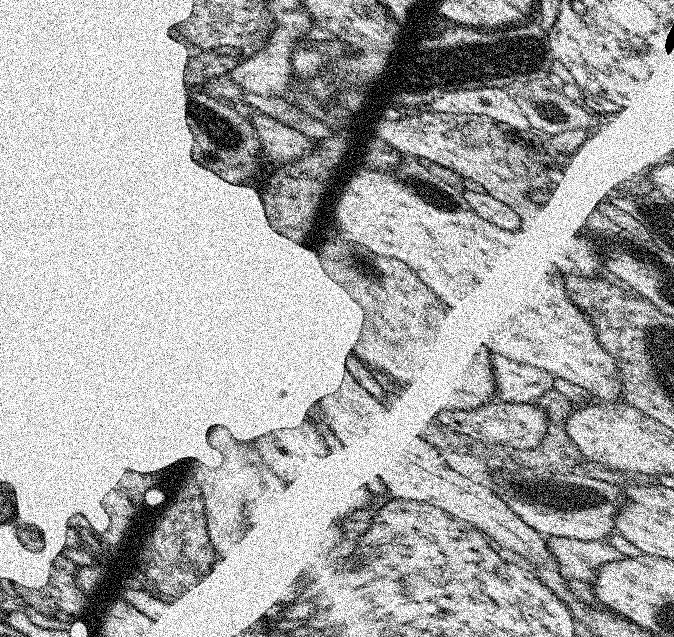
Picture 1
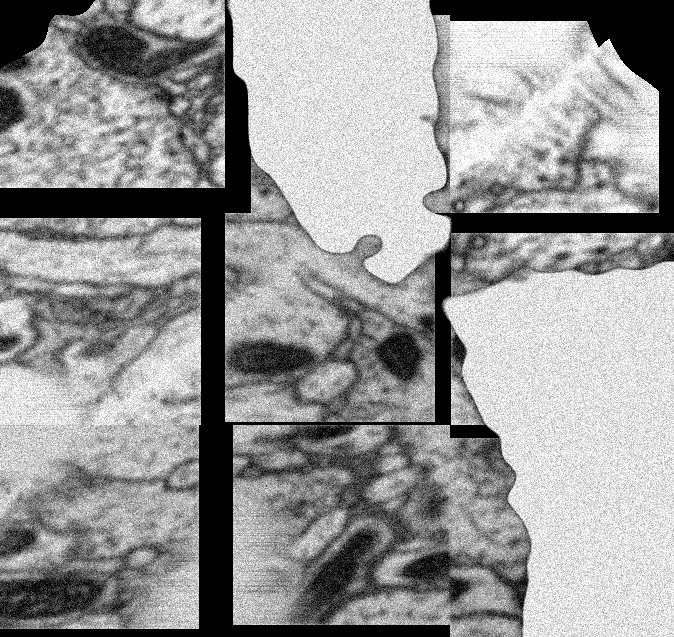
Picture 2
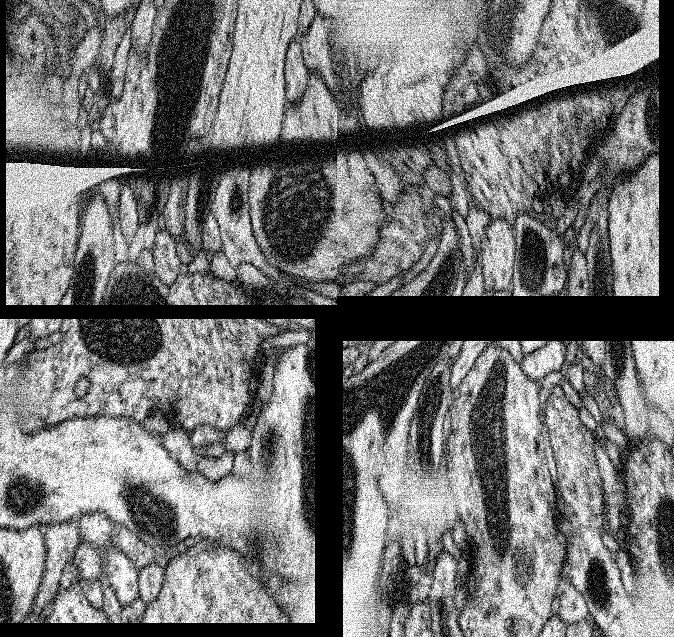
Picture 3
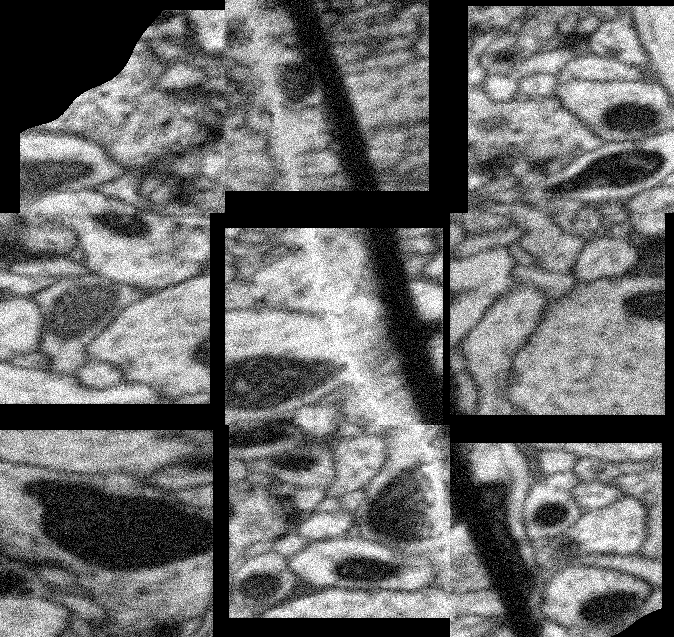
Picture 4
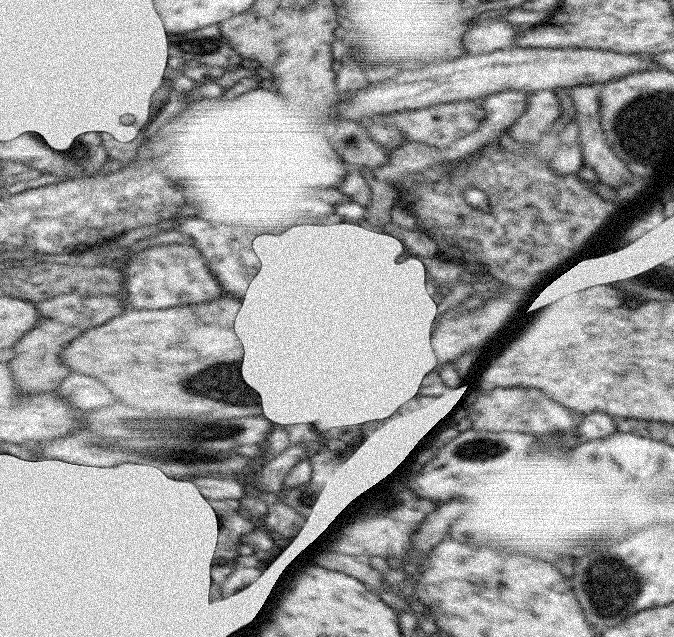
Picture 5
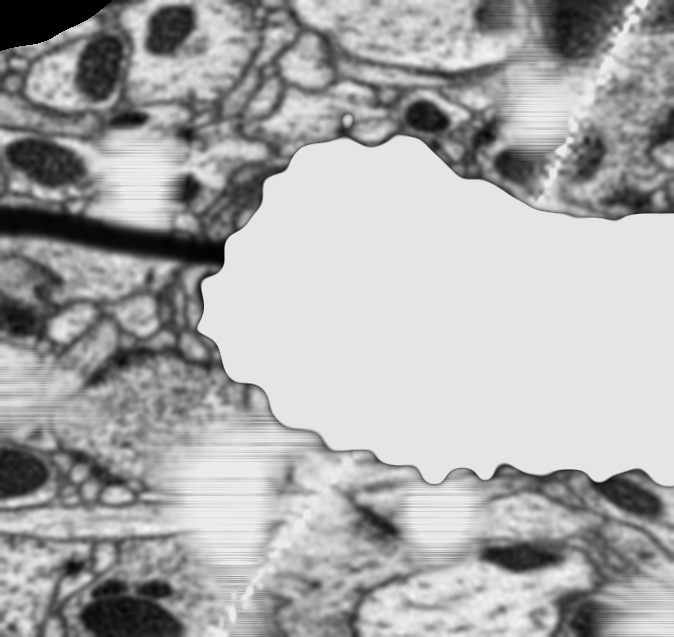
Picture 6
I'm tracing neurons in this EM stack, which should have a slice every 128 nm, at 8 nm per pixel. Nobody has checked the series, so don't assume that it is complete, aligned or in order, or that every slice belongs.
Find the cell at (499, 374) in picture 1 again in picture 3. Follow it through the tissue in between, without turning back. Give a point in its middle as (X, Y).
(296, 72)

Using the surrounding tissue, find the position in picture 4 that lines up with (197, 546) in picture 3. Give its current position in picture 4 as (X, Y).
(524, 398)

